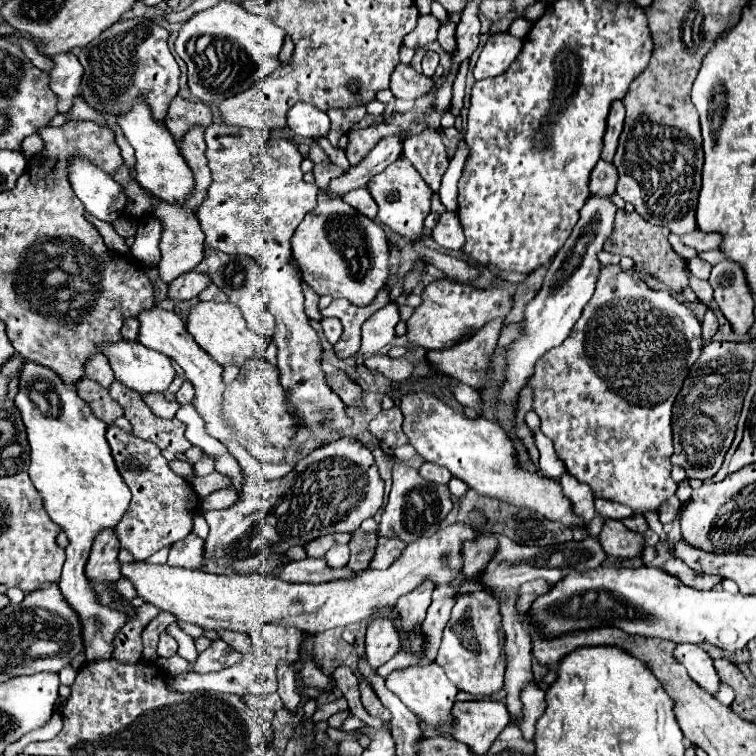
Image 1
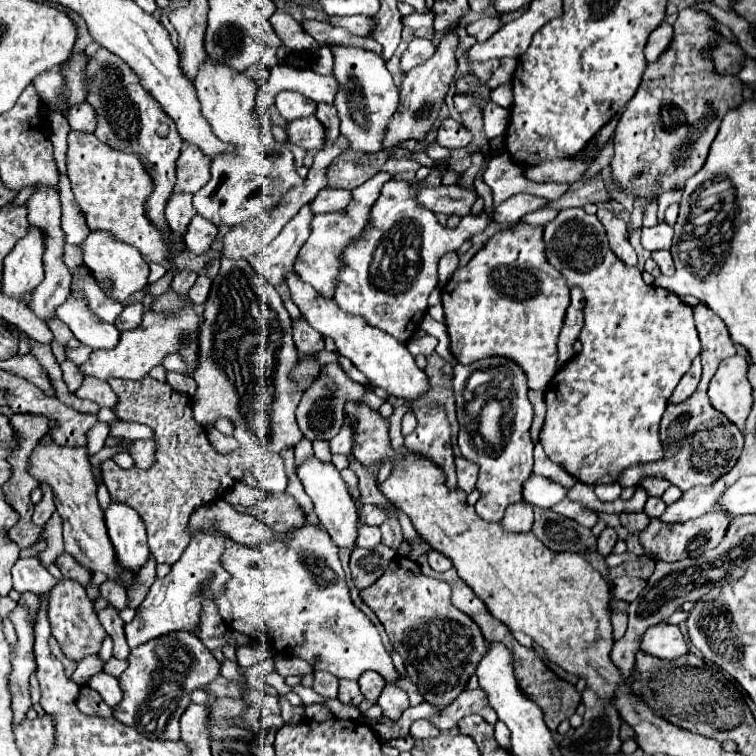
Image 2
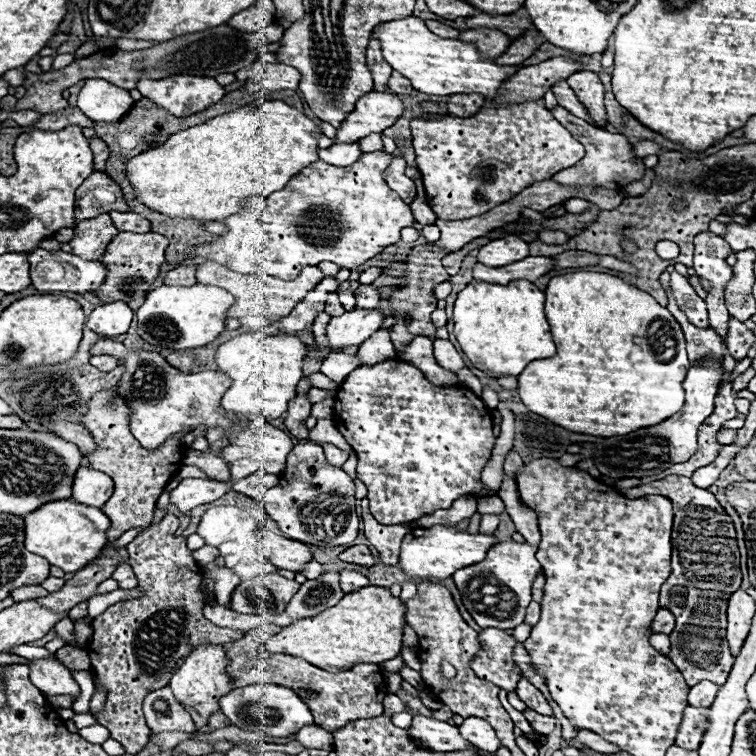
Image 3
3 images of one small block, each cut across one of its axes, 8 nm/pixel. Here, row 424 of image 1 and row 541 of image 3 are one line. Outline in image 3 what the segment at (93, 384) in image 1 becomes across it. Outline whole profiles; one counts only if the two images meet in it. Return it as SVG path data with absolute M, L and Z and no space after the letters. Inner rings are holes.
M116 388L96 392L86 406L88 410L82 414L82 424L96 442L96 450L86 456L88 466L112 476L114 480L114 494L110 496L106 506L102 506L104 514L110 518L110 530L106 534L108 542L112 542L114 538L120 538L126 530L136 526L148 526L152 522L152 510L160 494L164 492L164 486L182 468L180 462L186 454L186 448L180 444L180 440L190 432L174 434L160 448L146 450L130 434L132 408L126 404L126 400L118 394Z

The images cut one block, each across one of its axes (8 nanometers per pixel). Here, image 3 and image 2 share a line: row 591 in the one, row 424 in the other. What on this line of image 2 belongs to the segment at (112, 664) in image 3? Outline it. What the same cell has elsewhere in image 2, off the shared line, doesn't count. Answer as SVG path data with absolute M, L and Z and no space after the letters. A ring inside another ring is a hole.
M144 376L140 380L122 380L122 378L108 378L110 388L118 394L118 404L116 404L116 416L120 420L130 420L130 422L140 422L146 424L154 430L156 434L156 466L152 466L150 470L140 470L140 468L130 468L124 470L120 468L114 460L106 460L100 464L102 468L102 476L104 476L104 484L108 486L108 492L112 496L112 500L124 502L130 508L134 508L140 518L144 520L146 528L148 528L148 546L150 552L154 554L156 562L168 562L174 564L182 552L186 550L188 542L190 542L190 532L188 532L188 516L192 514L192 510L196 510L202 504L208 504L216 498L220 498L228 488L232 488L244 474L246 468L250 468L246 456L240 450L234 450L230 454L220 454L214 450L214 446L210 444L208 436L204 434L204 428L200 424L196 424L194 416L192 416L192 402L186 394L176 392L170 384L166 382L158 382L150 376Z

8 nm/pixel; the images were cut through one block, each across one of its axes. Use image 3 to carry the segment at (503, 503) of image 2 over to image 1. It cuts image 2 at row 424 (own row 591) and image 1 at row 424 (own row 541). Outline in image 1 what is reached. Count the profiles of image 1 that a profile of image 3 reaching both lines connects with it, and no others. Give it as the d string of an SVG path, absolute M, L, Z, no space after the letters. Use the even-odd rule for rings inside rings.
M590 196L584 208L580 210L580 220L574 226L570 238L566 244L558 250L554 256L546 278L544 286L538 290L534 300L528 302L526 312L524 312L524 336L516 338L510 344L508 352L508 372L506 372L506 384L504 392L500 396L498 404L498 416L512 426L514 418L514 404L518 398L518 392L526 386L528 378L534 372L534 364L540 356L544 356L550 348L558 346L564 342L564 338L570 334L572 326L582 314L582 308L594 294L594 286L598 280L598 274L602 270L602 264L598 260L598 252L604 248L604 240L612 236L614 230L614 216L616 216L616 204L612 202L610 196Z

